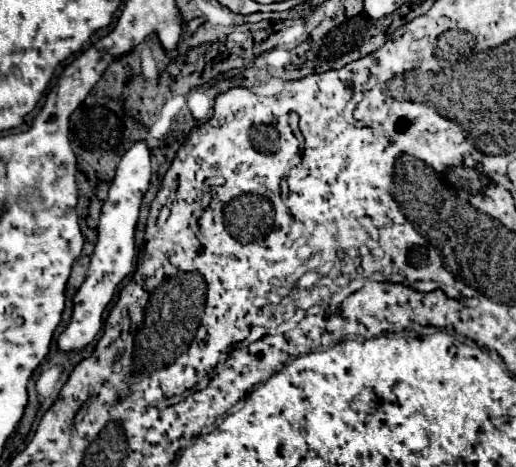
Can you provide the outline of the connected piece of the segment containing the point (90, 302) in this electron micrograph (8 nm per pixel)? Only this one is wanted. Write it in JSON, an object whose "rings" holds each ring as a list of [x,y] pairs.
{"rings":[[[135,143],[121,159],[115,179],[109,187],[109,197],[103,203],[101,219],[97,225],[97,243],[89,263],[89,275],[77,289],[73,297],[73,315],[67,329],[59,335],[59,349],[63,351],[81,351],[87,343],[95,339],[101,329],[103,311],[115,295],[115,287],[123,281],[125,275],[131,273],[136,257],[135,230],[141,199],[149,187],[151,165],[149,165],[149,149],[145,143]]]}

